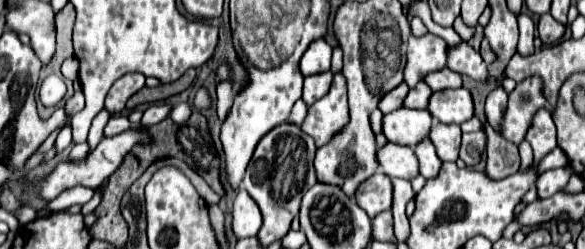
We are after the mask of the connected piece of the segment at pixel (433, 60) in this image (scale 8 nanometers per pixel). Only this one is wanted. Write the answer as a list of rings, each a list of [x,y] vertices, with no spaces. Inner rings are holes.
[[[425,35],[411,37],[407,47],[407,67],[405,67],[405,83],[415,87],[423,77],[431,71],[439,71],[447,65],[447,43],[441,37]]]

